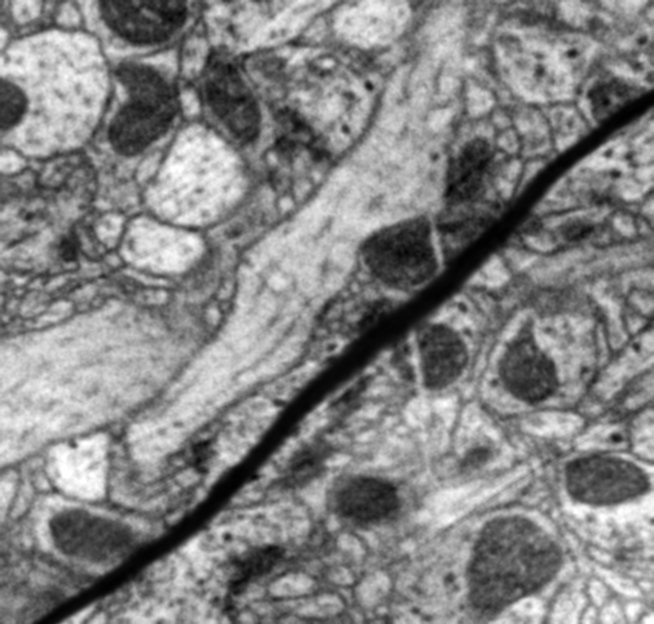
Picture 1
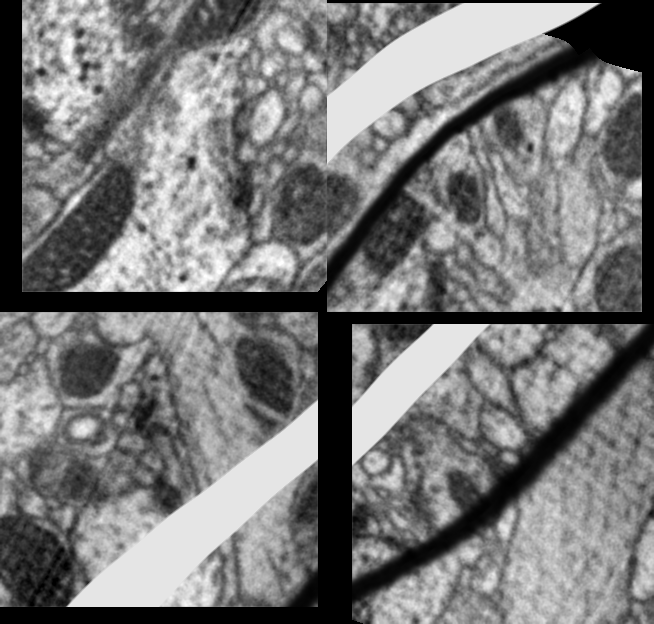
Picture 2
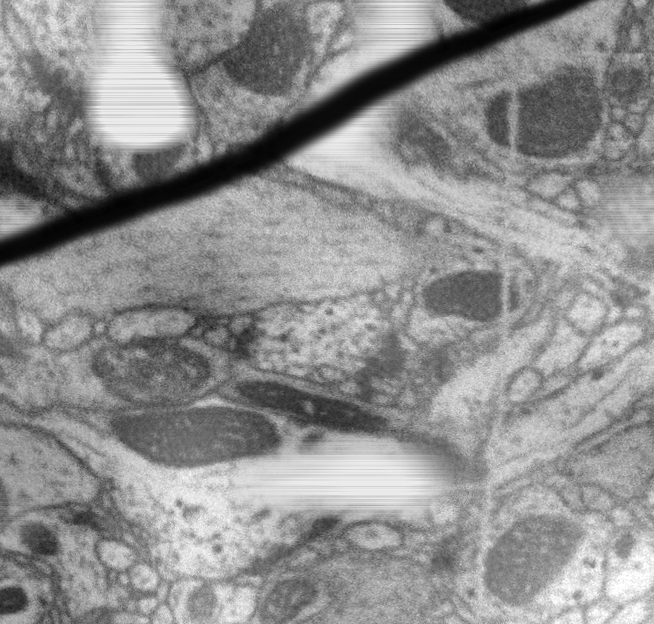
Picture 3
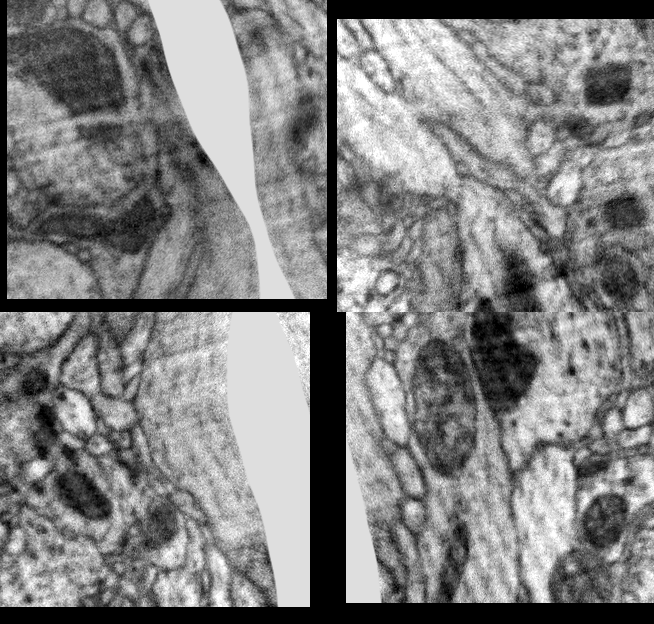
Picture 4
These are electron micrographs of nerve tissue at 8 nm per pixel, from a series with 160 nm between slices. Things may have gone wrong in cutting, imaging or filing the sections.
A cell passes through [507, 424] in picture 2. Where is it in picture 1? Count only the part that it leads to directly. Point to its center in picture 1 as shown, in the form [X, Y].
[108, 228]

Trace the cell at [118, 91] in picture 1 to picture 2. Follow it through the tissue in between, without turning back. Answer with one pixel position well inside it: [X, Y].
[33, 557]

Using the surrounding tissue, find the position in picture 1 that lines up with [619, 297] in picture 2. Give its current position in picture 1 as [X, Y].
[493, 550]

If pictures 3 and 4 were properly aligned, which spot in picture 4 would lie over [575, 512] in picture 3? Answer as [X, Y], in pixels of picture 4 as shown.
[524, 23]

